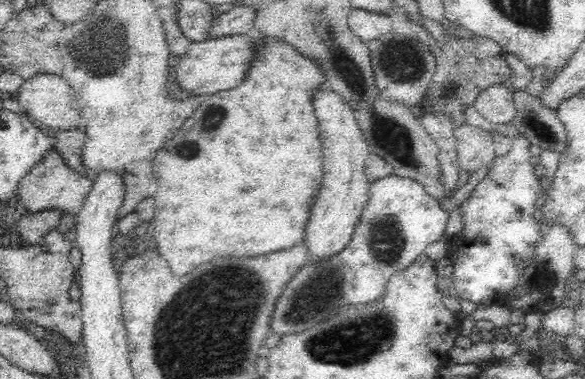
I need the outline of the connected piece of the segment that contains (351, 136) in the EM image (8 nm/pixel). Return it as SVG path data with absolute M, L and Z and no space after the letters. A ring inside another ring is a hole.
M325 83L323 88L312 89L310 99L316 122L319 123L319 137L322 141L324 175L321 189L310 211L305 227L303 242L307 244L309 258L318 260L339 253L351 239L365 205L368 203L368 189L365 161L370 155L368 143L355 118L353 108Z

